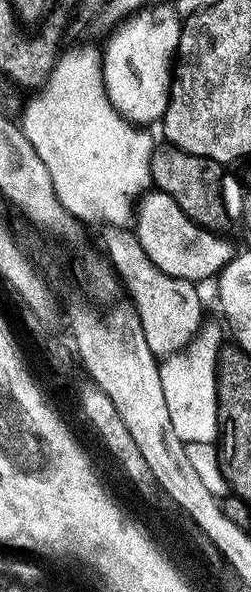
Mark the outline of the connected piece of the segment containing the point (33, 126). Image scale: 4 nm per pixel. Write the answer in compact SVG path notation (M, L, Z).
M81 43L71 48L68 46L65 50L62 50L57 58L55 67L51 71L51 75L48 76L45 84L32 96L34 98L28 101L23 111L23 119L20 118L19 121L24 134L27 139L29 139L33 149L37 151L37 155L39 155L39 159L41 159L43 165L45 165L59 201L61 201L63 207L65 207L71 215L85 225L99 220L100 217L105 219L105 223L109 225L119 225L124 222L122 219L126 217L128 212L128 215L132 212L133 200L140 193L146 192L150 188L150 157L157 146L157 139L154 139L151 133L153 132L152 130L145 127L138 127L132 122L126 121L114 106L110 104L109 98L105 94L104 85L101 84L101 70L99 66L102 63L102 52L102 48L98 44L96 46L93 43Z

